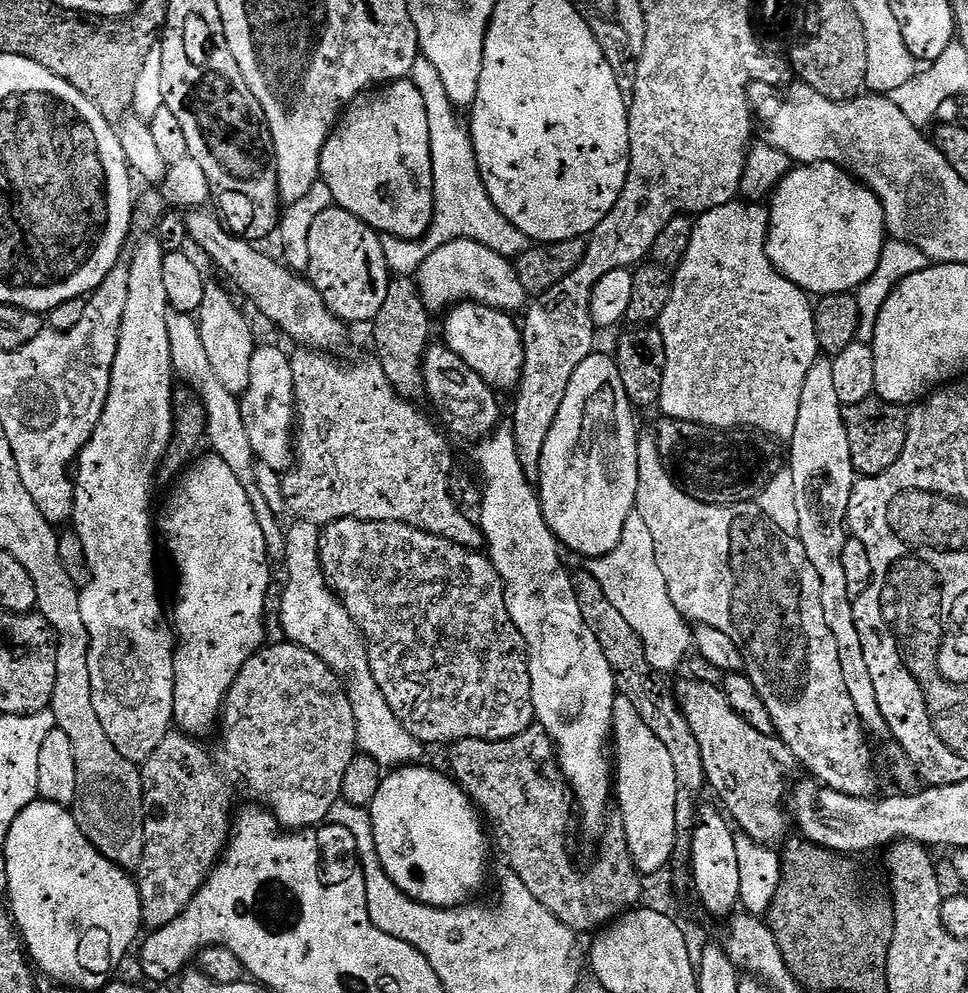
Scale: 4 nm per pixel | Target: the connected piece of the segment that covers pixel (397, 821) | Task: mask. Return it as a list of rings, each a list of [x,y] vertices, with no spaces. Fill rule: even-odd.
[[[422,765],[401,766],[383,777],[370,807],[374,846],[400,892],[431,908],[459,908],[484,884],[490,836],[464,789],[446,788],[443,771]]]

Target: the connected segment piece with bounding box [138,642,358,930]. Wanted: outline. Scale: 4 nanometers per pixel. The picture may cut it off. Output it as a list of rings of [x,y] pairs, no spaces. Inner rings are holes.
[[[279,642],[280,644],[269,643],[261,647],[260,651],[254,653],[242,666],[234,686],[230,686],[228,697],[224,699],[224,707],[220,713],[218,721],[218,733],[220,741],[213,748],[203,748],[199,739],[193,738],[179,730],[168,733],[162,742],[158,742],[158,750],[146,758],[140,768],[142,778],[142,790],[144,791],[144,832],[148,835],[148,841],[142,854],[142,862],[138,869],[138,883],[140,886],[140,905],[144,915],[143,923],[149,924],[149,929],[155,930],[174,922],[186,910],[186,906],[198,894],[200,887],[208,881],[208,875],[220,862],[225,848],[228,847],[228,837],[234,823],[234,807],[232,803],[236,800],[236,792],[241,792],[244,796],[253,796],[253,801],[262,802],[281,828],[285,830],[312,830],[315,824],[324,824],[330,814],[330,806],[341,799],[342,778],[345,777],[346,770],[349,769],[350,762],[358,753],[356,743],[356,723],[354,722],[354,706],[348,697],[348,690],[344,686],[344,681],[336,675],[336,672],[328,665],[327,660],[318,658],[318,654],[310,654],[297,644]]]

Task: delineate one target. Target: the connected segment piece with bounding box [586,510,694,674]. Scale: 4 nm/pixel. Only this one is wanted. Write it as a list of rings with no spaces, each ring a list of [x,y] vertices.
[[[631,511],[620,533],[619,544],[608,554],[591,559],[586,570],[638,634],[646,656],[651,659],[652,669],[661,674],[669,674],[676,667],[679,669],[693,651],[694,632],[674,602],[670,602],[670,590],[666,590],[666,578],[662,578],[662,569],[654,553],[654,538],[642,516]]]

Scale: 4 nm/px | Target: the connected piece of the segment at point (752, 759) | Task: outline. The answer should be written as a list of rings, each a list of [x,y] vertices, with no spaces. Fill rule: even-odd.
[[[689,678],[682,680],[680,685],[675,685],[674,692],[680,702],[680,713],[694,732],[698,750],[702,750],[707,787],[716,791],[723,811],[743,835],[765,846],[783,845],[786,840],[784,831],[788,824],[790,828],[790,820],[785,805],[783,808],[780,803],[783,800],[785,803],[788,779],[798,772],[794,754],[779,736],[767,736],[762,730],[754,730],[750,722],[737,714],[726,702],[723,687],[712,687]]]

